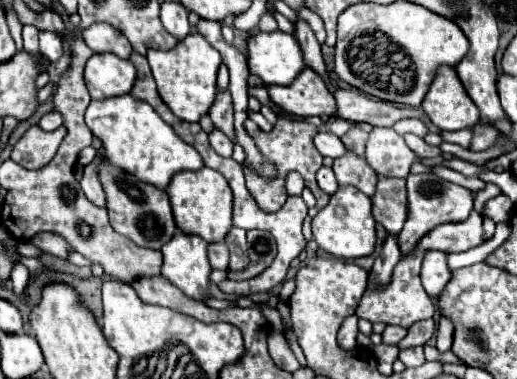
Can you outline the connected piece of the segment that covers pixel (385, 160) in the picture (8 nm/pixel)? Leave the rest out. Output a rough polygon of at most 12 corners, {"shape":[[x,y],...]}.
{"shape":[[374,128],[366,162],[406,178],[418,156],[392,128]]}

